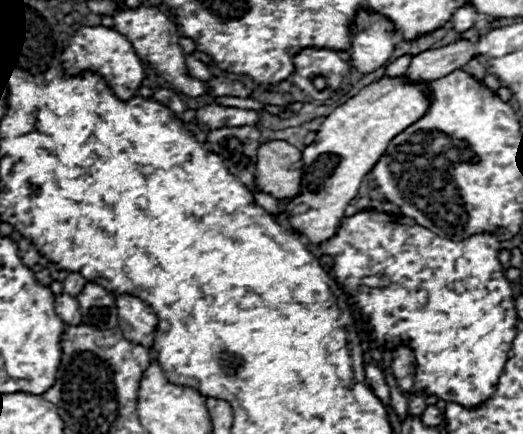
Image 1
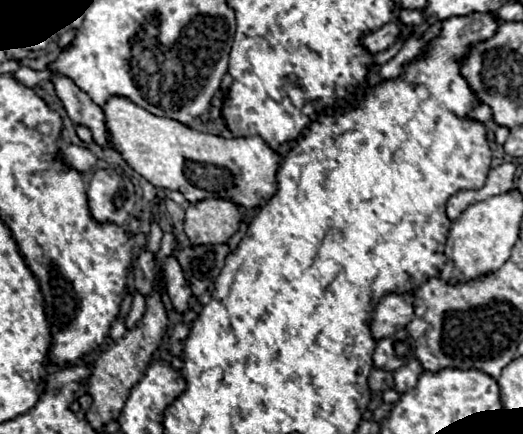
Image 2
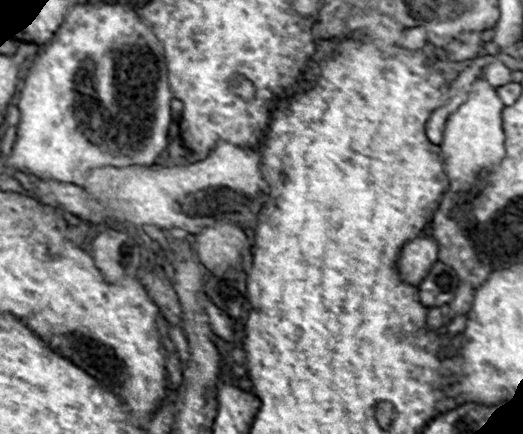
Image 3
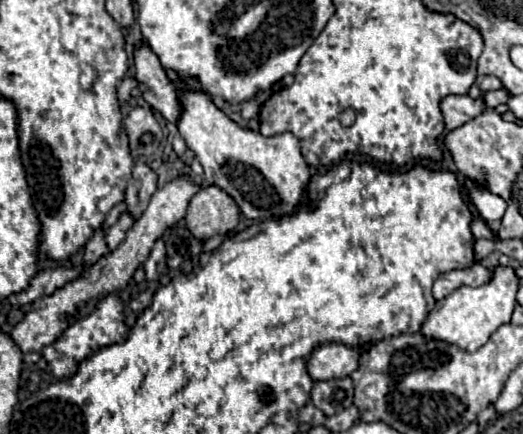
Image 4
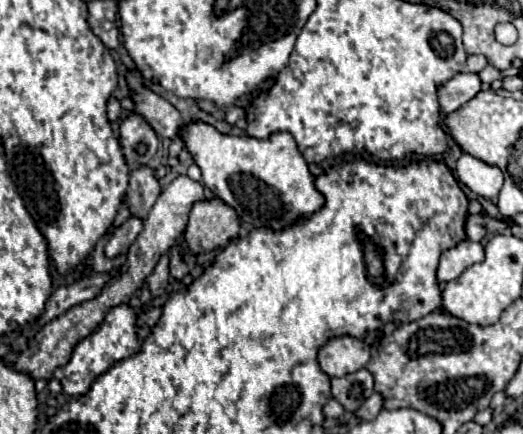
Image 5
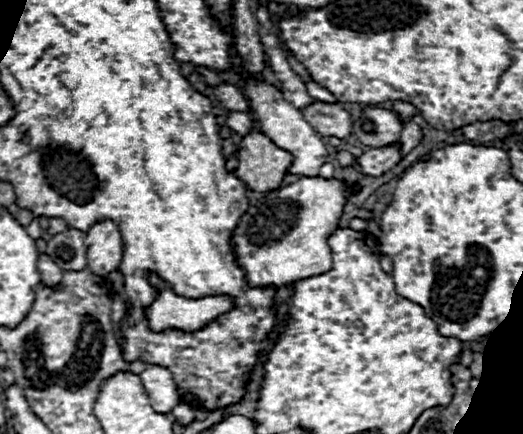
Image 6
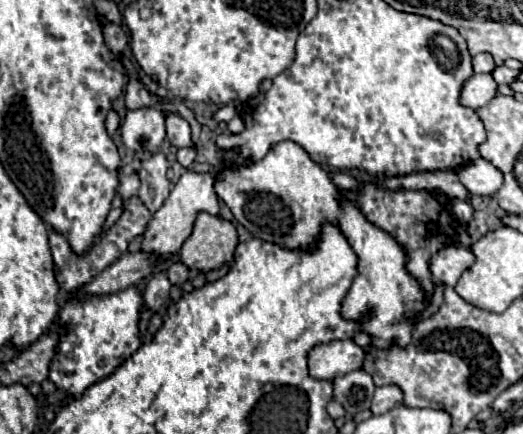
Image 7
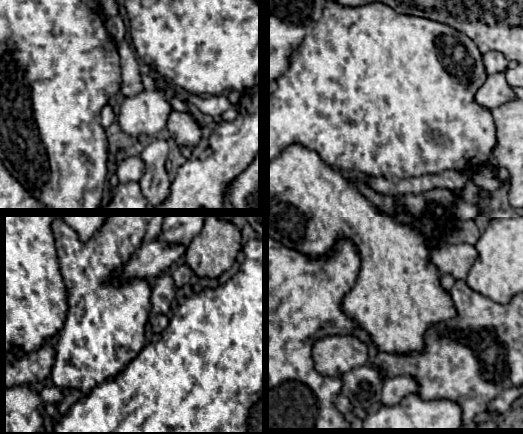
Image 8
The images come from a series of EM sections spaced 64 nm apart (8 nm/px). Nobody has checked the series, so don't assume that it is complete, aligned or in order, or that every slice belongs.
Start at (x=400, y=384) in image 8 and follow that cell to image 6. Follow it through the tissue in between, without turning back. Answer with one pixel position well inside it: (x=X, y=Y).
(x=50, y=274)

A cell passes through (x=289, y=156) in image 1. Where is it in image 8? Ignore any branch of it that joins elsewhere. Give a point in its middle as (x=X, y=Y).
(x=213, y=251)

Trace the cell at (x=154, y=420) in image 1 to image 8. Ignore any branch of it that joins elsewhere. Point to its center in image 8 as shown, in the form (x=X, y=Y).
(x=511, y=252)

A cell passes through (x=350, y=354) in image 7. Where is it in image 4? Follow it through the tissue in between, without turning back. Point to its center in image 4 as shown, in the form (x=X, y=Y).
(x=331, y=361)

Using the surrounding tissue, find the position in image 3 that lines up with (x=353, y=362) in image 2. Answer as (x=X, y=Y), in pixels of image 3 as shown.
(x=404, y=313)

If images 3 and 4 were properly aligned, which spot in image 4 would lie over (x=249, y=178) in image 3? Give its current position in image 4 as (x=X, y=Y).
(x=282, y=181)

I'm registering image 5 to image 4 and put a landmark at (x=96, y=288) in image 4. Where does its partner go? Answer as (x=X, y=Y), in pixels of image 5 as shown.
(x=104, y=304)

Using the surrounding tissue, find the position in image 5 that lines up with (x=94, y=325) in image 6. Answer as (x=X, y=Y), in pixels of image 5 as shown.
(x=417, y=342)

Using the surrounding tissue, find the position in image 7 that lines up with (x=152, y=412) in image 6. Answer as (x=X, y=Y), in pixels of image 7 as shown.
(x=481, y=260)

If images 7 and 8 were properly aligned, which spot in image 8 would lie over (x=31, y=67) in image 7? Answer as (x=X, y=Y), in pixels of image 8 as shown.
(x=27, y=57)

